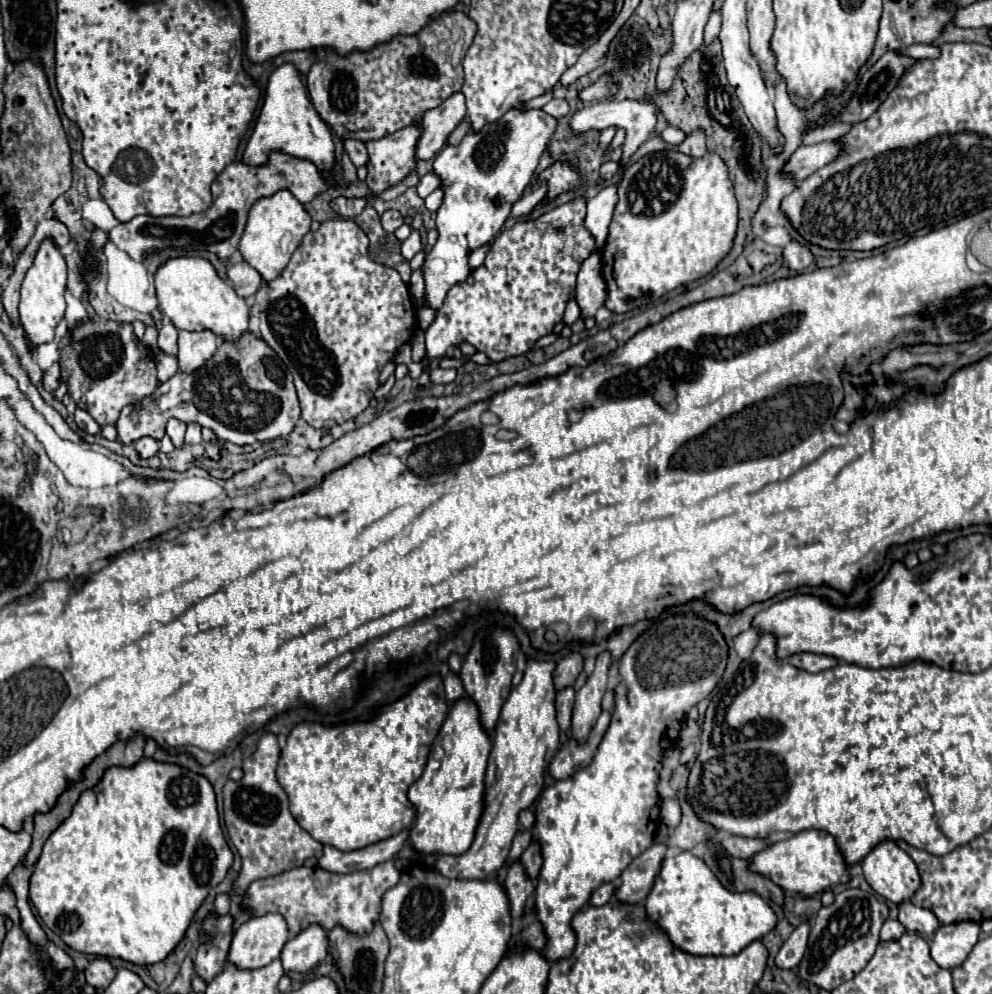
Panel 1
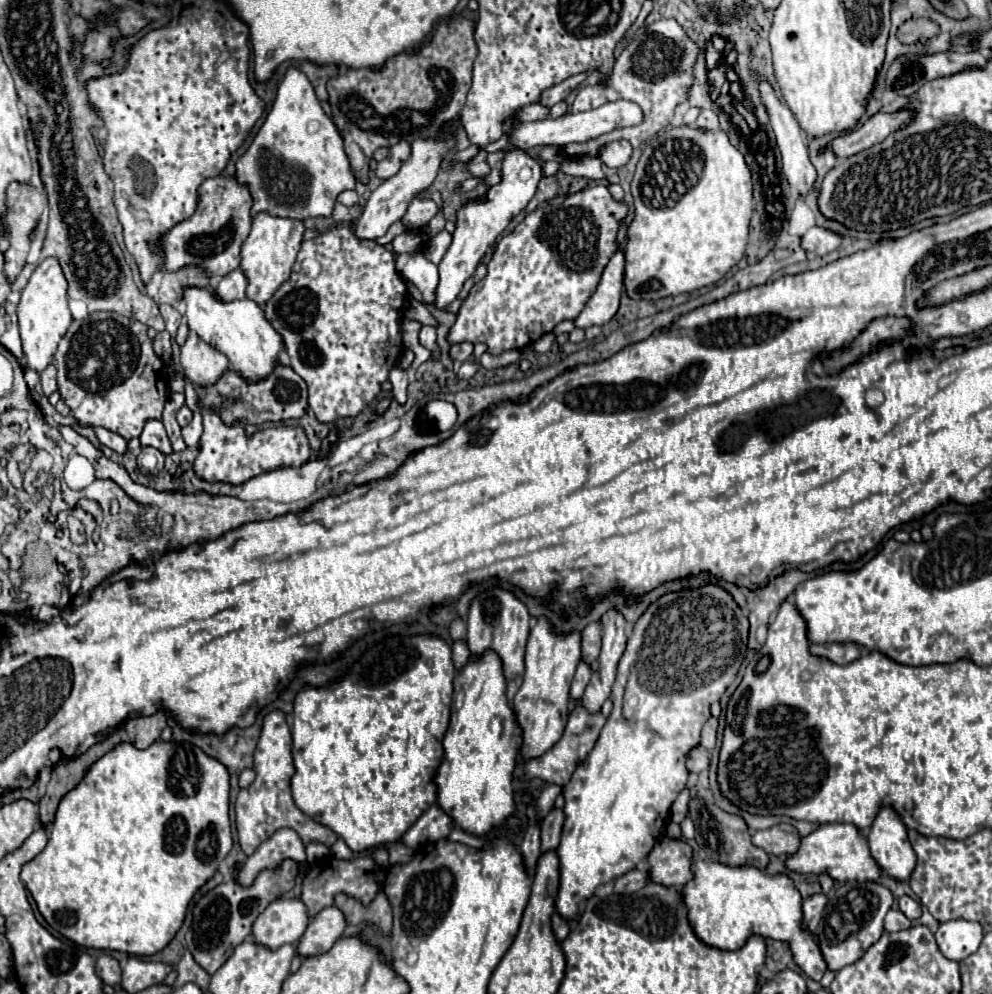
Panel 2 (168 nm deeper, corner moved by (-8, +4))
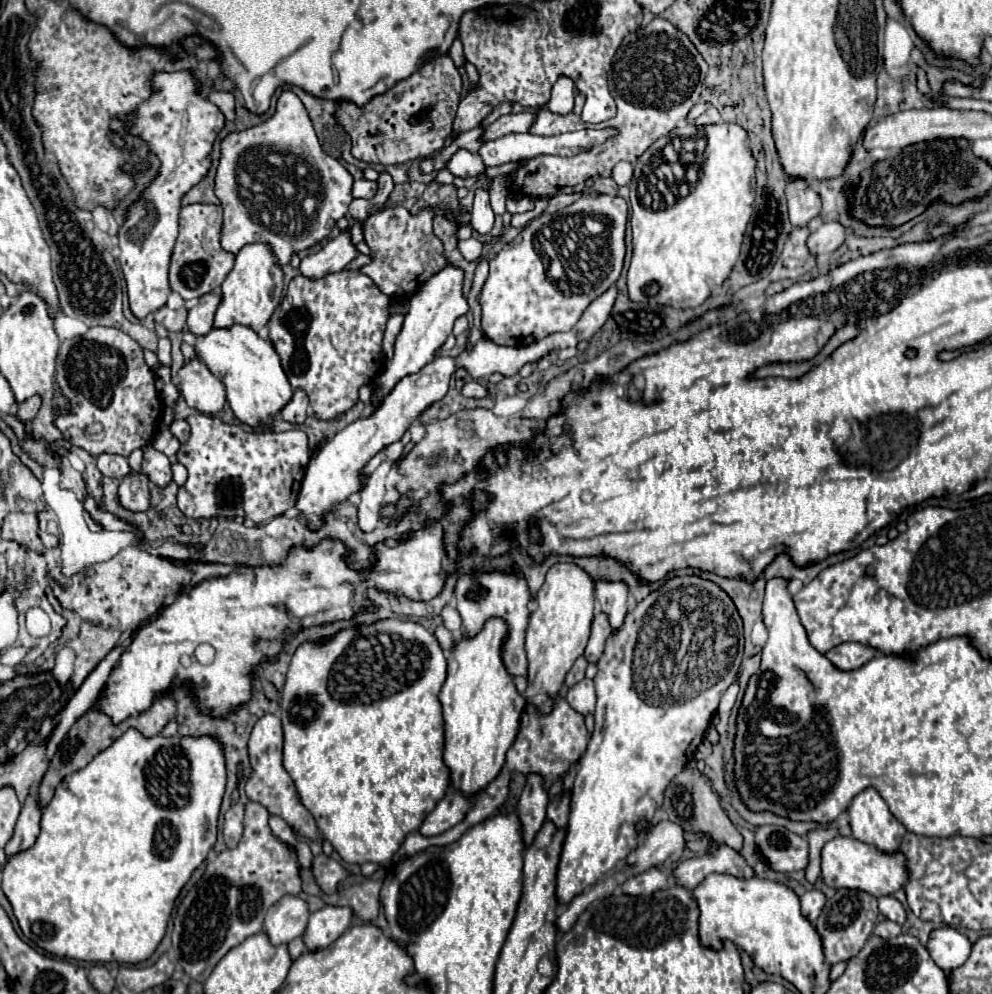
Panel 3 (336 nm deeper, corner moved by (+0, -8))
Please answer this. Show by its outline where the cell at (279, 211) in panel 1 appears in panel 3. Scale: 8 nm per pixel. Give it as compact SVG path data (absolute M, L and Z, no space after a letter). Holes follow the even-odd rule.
M268 243L244 245L236 255L232 271L226 275L220 287L222 303L216 311L214 327L230 327L232 323L242 323L246 327L252 327L254 331L262 331L272 311L280 305L282 289L284 289L284 271L272 247Z

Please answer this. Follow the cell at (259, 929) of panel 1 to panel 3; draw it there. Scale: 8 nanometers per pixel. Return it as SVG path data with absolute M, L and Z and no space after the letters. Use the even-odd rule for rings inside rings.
M286 895L272 905L264 919L264 933L272 945L286 945L300 937L308 925L308 905L300 897Z

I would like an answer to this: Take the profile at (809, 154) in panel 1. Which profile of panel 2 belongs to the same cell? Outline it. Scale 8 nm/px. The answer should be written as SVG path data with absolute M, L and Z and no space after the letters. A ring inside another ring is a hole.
M902 107L894 113L876 113L856 131L838 135L832 143L832 151L838 157L852 157L876 143L882 143L890 133L906 127L912 119L914 119L914 111L908 107Z

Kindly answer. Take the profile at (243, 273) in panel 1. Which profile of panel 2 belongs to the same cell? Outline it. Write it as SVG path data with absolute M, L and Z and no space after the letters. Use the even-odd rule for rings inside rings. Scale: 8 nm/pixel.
M240 269L230 271L228 275L224 275L214 287L212 293L220 299L220 301L236 301L236 299L244 299L244 291L246 291L246 277Z

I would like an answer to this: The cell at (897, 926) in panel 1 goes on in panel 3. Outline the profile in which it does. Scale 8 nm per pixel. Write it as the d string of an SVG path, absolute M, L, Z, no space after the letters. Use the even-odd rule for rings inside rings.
M882 919L876 927L874 927L874 935L882 937L882 939L888 939L888 937L896 937L900 935L900 925L888 921L888 919Z

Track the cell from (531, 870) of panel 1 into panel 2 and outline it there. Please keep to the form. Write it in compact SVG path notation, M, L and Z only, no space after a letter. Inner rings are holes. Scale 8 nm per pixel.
M550 809L550 813L542 821L542 851L556 849L560 843L564 825L564 811L562 809Z

